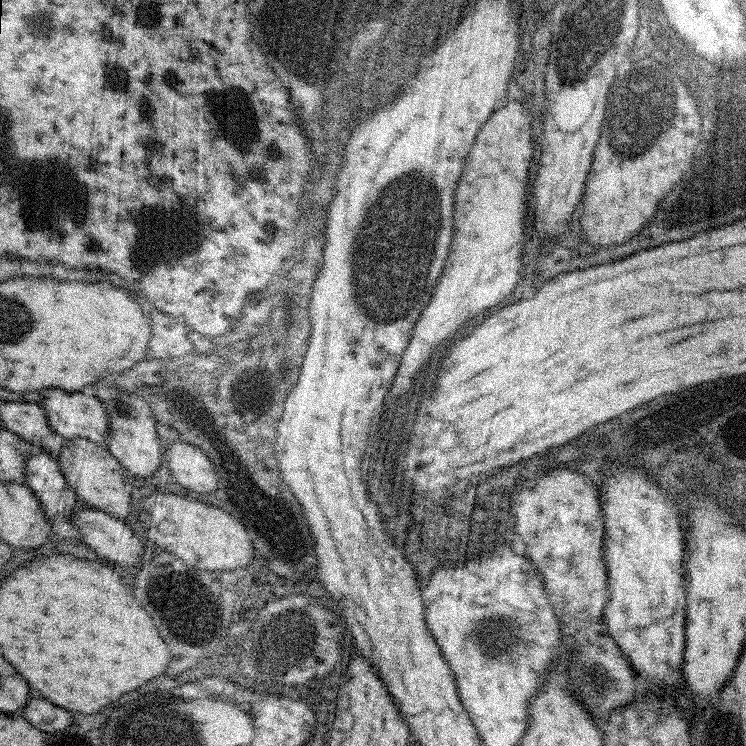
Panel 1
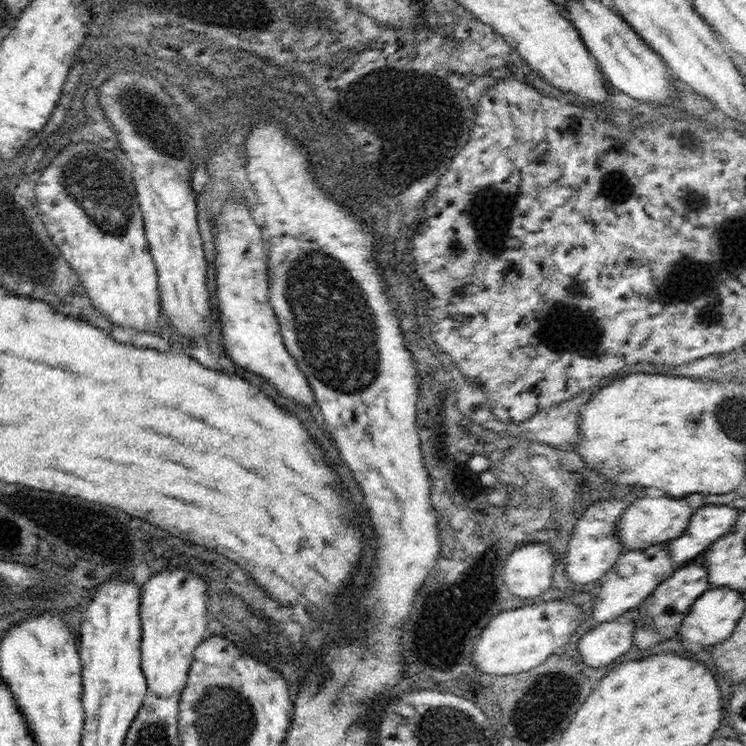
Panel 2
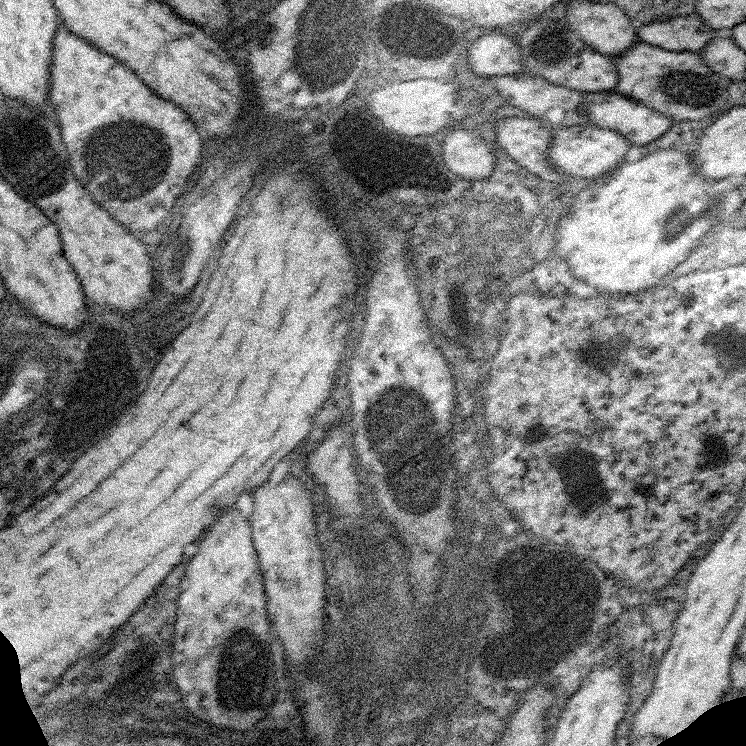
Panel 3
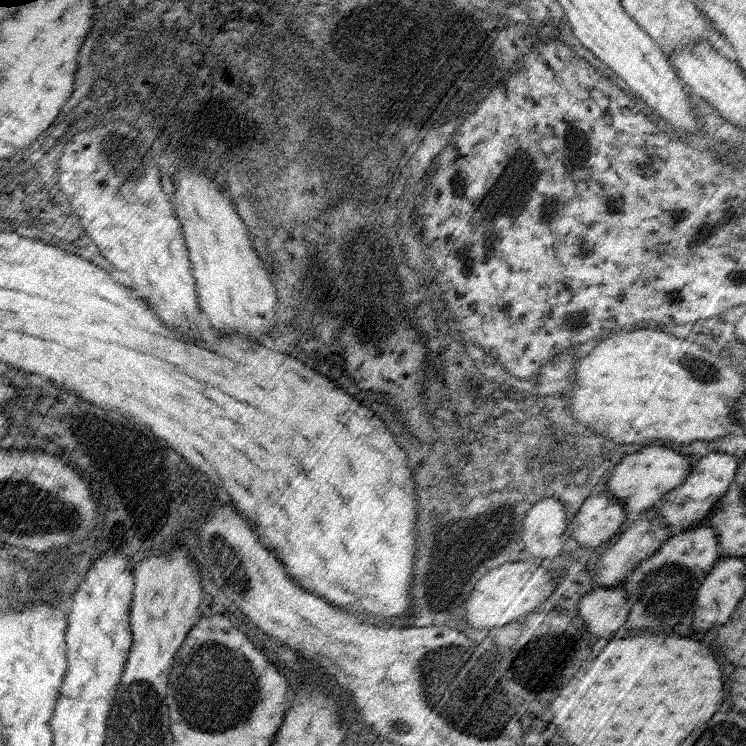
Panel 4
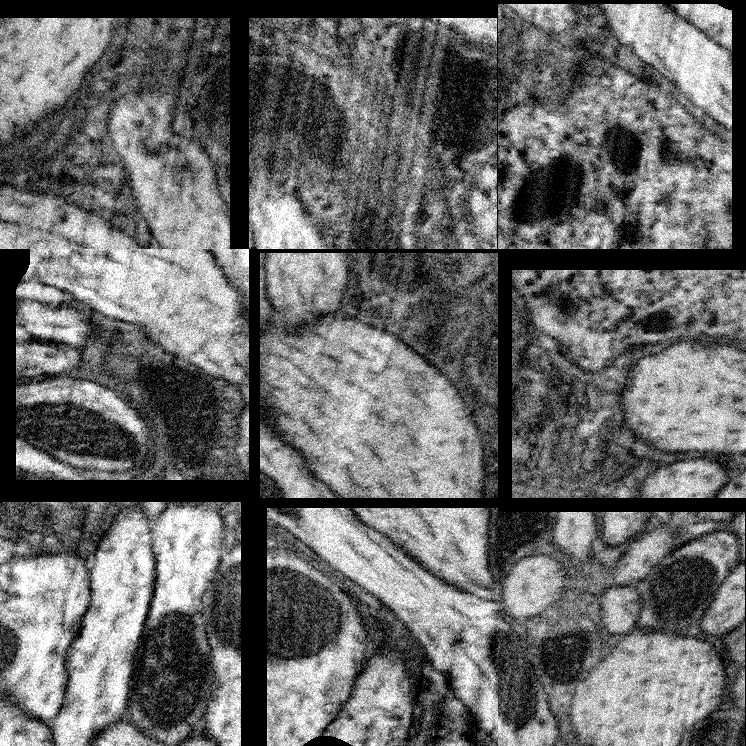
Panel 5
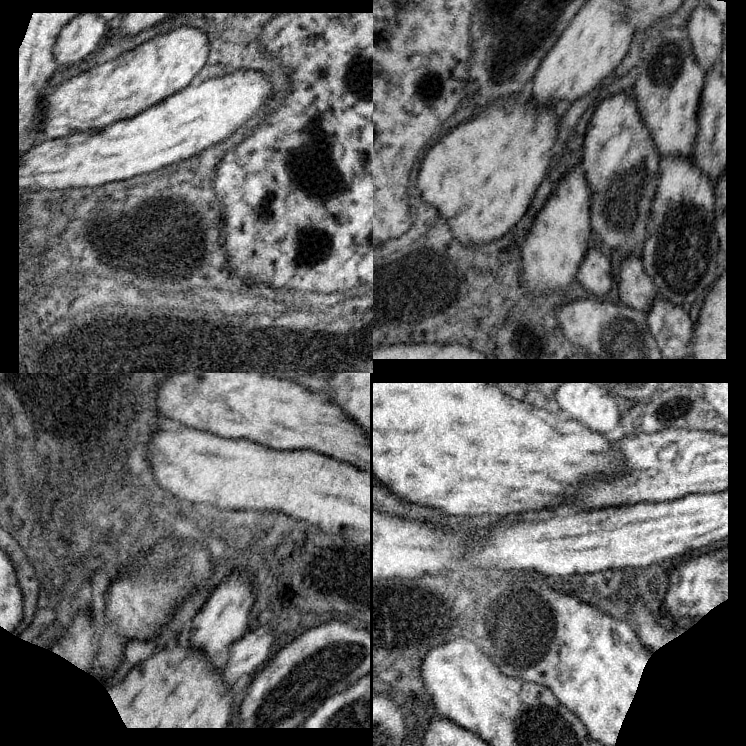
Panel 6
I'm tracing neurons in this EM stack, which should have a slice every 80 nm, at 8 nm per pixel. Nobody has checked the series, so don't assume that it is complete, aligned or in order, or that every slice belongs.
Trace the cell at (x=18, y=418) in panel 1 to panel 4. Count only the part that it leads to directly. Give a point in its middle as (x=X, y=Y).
(x=709, y=479)

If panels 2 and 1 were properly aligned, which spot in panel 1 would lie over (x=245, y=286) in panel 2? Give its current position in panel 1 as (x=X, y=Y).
(x=483, y=218)

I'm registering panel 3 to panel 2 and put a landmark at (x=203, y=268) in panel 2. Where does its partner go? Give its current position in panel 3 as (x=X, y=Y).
(x=314, y=551)

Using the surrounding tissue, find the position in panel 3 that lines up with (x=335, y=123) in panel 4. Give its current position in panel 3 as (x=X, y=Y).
(x=437, y=593)

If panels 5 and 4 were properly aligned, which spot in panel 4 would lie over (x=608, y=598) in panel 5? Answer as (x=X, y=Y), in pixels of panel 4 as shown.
(x=582, y=607)

